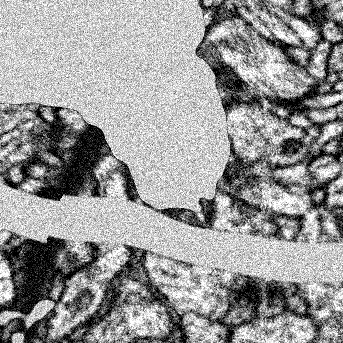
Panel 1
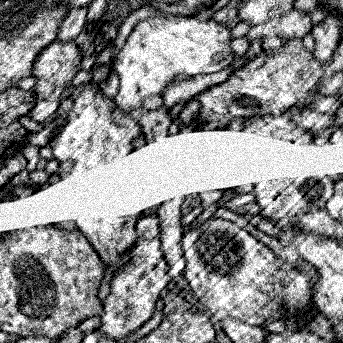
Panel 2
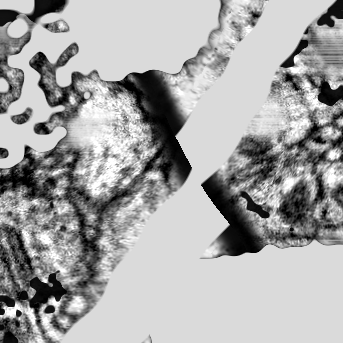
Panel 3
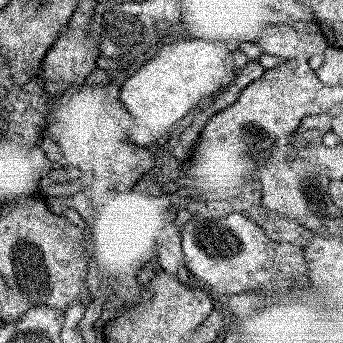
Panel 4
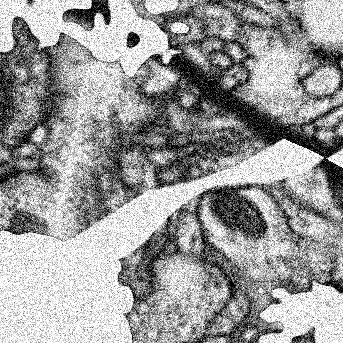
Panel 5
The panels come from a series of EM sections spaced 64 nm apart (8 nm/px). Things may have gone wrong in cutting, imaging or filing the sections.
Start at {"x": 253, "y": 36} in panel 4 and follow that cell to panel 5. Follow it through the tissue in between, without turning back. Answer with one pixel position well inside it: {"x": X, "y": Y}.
{"x": 222, "y": 23}

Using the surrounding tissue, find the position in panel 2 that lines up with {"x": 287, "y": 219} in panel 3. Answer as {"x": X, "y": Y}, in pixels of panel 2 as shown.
{"x": 307, "y": 209}

